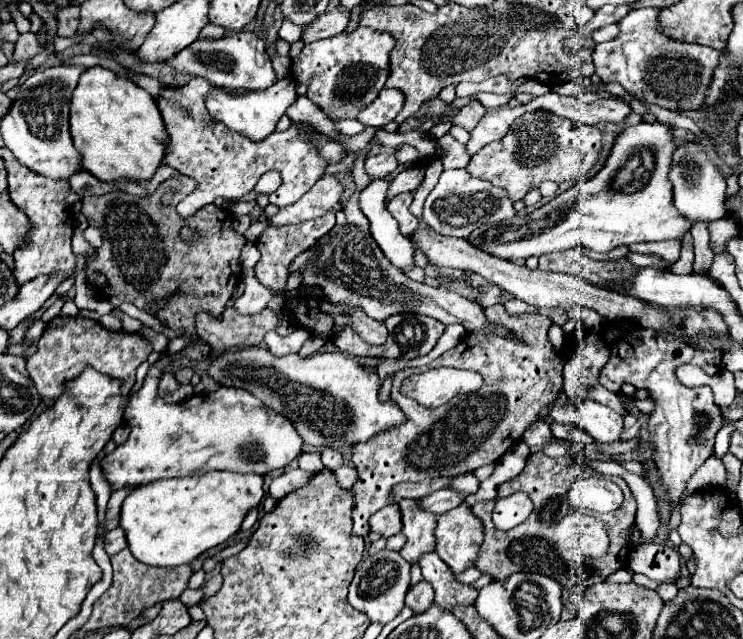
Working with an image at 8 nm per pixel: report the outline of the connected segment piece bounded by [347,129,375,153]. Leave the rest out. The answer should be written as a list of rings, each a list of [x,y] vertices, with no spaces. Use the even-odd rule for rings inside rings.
[[[365,129],[365,131],[363,131],[363,133],[359,133],[359,135],[351,135],[351,137],[349,137],[349,141],[347,141],[349,149],[351,149],[353,153],[355,153],[355,151],[359,151],[359,149],[363,149],[363,147],[371,141],[373,131],[375,131],[375,129]]]

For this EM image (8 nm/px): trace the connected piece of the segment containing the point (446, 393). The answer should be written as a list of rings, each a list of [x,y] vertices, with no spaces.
[[[443,367],[407,377],[401,385],[401,393],[427,409],[435,409],[453,399],[457,393],[478,391],[483,383],[482,376],[476,371]]]

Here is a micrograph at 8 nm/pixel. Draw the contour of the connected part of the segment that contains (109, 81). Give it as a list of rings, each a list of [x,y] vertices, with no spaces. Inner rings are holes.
[[[91,67],[79,79],[79,87],[71,99],[71,137],[75,149],[83,155],[83,169],[89,171],[103,183],[113,183],[115,179],[127,181],[149,181],[155,171],[161,167],[161,161],[167,153],[167,129],[163,123],[163,115],[155,103],[155,99],[135,85],[131,79],[117,77],[111,69]]]

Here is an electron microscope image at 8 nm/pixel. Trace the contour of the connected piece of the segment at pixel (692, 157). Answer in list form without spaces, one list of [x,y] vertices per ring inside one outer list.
[[[687,143],[685,147],[675,149],[669,179],[673,183],[675,207],[687,219],[691,219],[691,223],[717,221],[717,219],[727,215],[727,211],[725,211],[725,189],[727,189],[727,183],[721,177],[721,173],[717,171],[717,167],[709,163],[709,159],[705,157],[703,147],[699,143]]]

